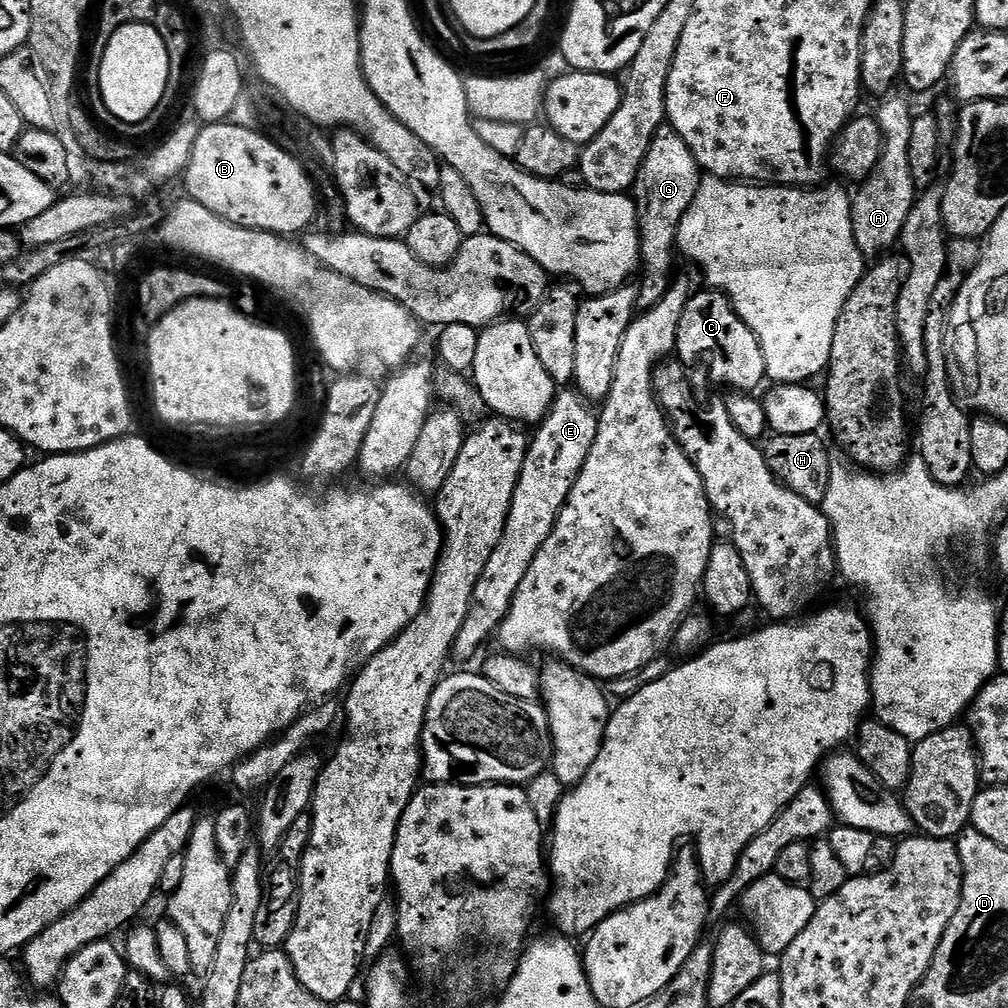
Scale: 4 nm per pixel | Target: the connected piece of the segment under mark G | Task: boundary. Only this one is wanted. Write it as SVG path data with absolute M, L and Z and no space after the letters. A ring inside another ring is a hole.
M665 124L656 132L655 139L652 140L650 150L647 151L646 158L639 170L639 176L632 187L632 196L636 202L636 213L640 219L640 256L642 266L642 276L644 278L641 284L638 284L638 295L636 297L636 306L640 312L650 310L666 294L672 283L670 274L674 266L674 254L676 255L676 236L677 228L680 225L681 218L685 210L689 208L700 189L702 179L702 170L689 150L681 136L674 131L671 125Z

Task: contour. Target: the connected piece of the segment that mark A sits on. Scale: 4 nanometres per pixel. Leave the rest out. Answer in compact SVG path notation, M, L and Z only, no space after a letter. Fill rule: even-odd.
M894 97L885 99L876 111L876 119L884 136L884 149L878 166L859 185L860 193L855 193L852 202L854 238L861 253L868 258L876 258L895 249L892 247L899 242L912 207L915 209L918 204L918 189L910 170L910 130L914 116L908 113L906 101Z

